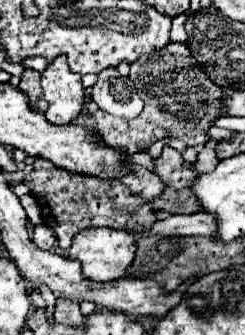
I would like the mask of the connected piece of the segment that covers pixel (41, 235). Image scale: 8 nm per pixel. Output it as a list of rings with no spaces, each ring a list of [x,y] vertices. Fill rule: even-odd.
[[[44,224],[35,227],[33,234],[33,242],[43,250],[49,250],[56,241],[54,231]]]

